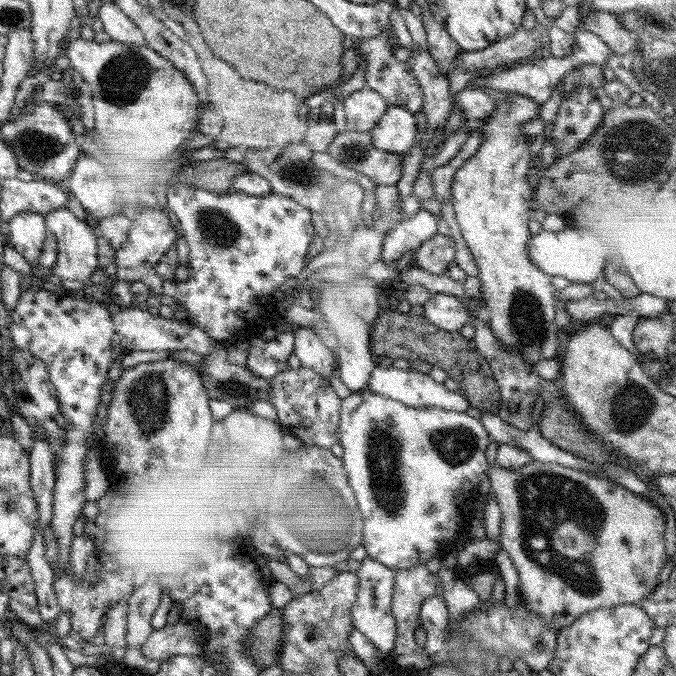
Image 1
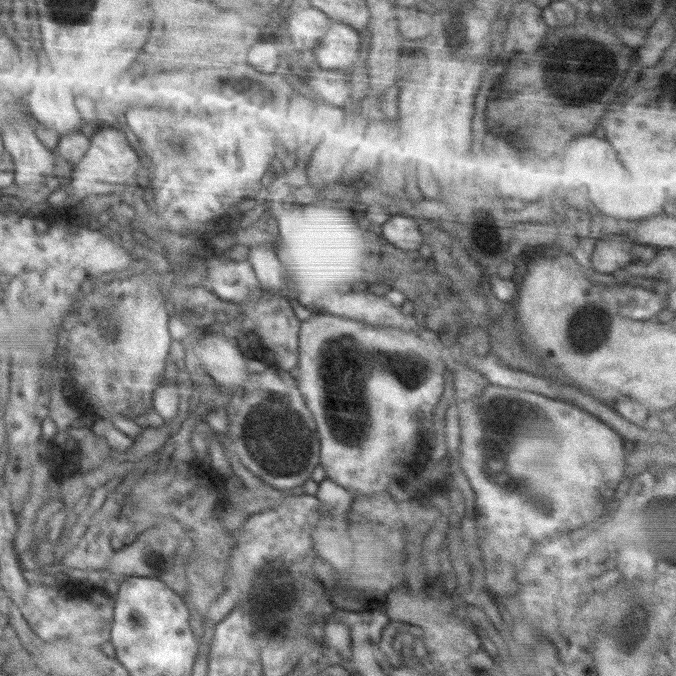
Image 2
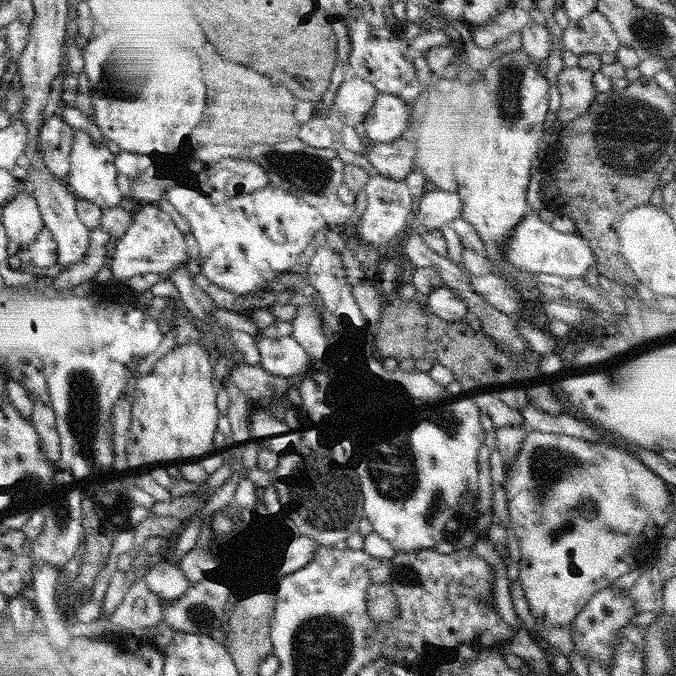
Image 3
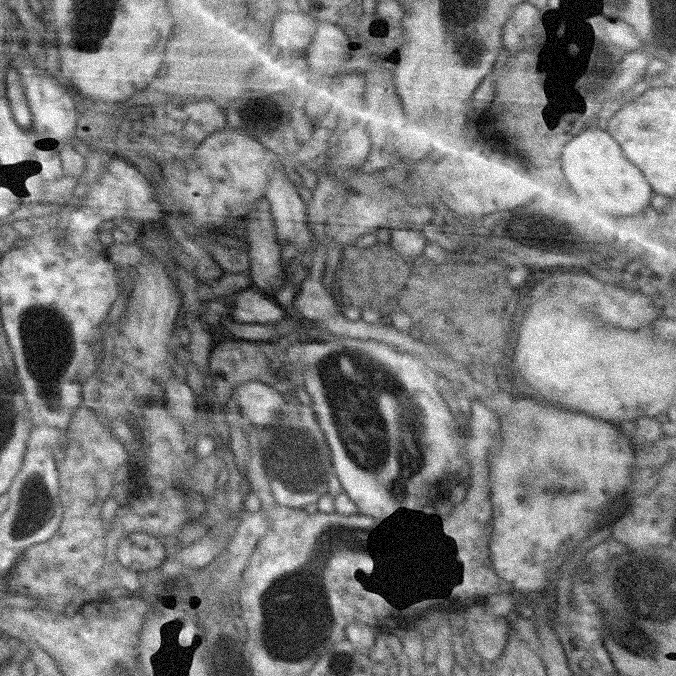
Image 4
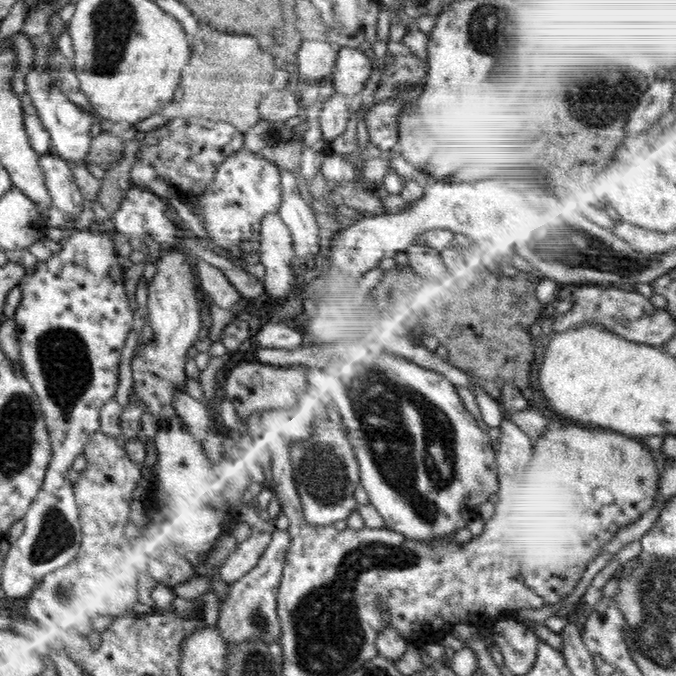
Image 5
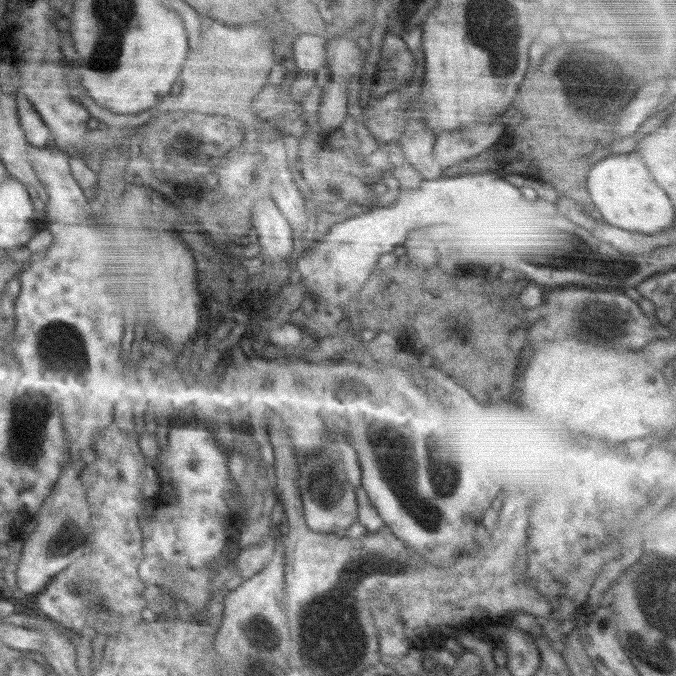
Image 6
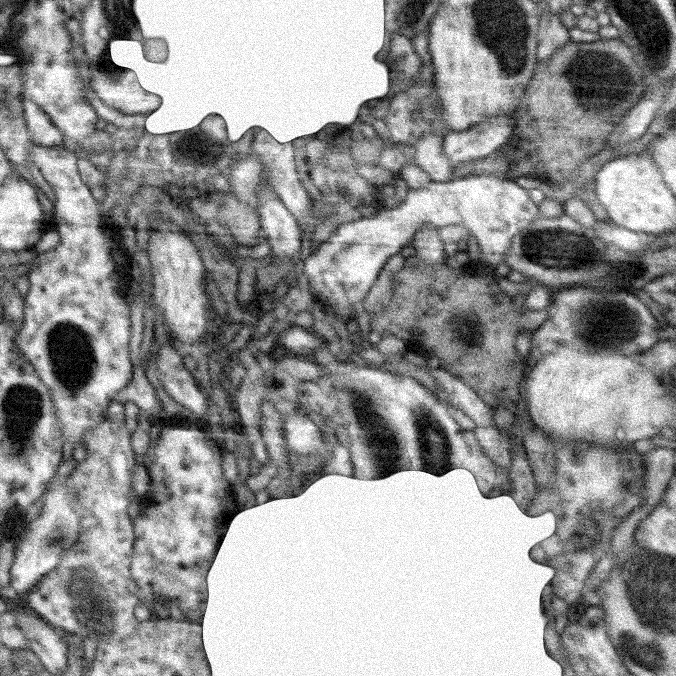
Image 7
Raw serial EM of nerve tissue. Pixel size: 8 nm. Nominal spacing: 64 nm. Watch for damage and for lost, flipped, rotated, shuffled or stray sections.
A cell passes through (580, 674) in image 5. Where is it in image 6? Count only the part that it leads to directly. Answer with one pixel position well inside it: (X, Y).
(577, 662)

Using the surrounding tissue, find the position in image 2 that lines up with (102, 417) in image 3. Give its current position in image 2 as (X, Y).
(53, 332)

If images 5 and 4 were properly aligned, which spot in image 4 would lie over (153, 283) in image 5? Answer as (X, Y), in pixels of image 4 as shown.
(136, 259)

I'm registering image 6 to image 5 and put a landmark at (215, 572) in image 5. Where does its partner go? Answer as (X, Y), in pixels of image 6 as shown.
(217, 577)

